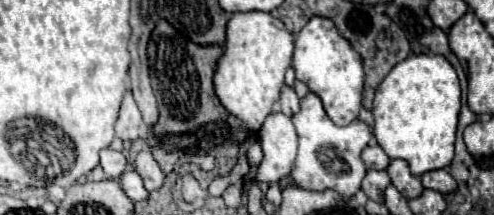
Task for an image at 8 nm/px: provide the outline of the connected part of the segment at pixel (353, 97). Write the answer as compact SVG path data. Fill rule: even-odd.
M311 17L309 23L299 31L295 41L293 69L295 77L323 101L323 107L335 125L349 125L353 119L357 119L365 83L363 61L351 47L351 43L347 43L347 39L343 39L343 35L335 31L335 23L331 23L331 19Z

